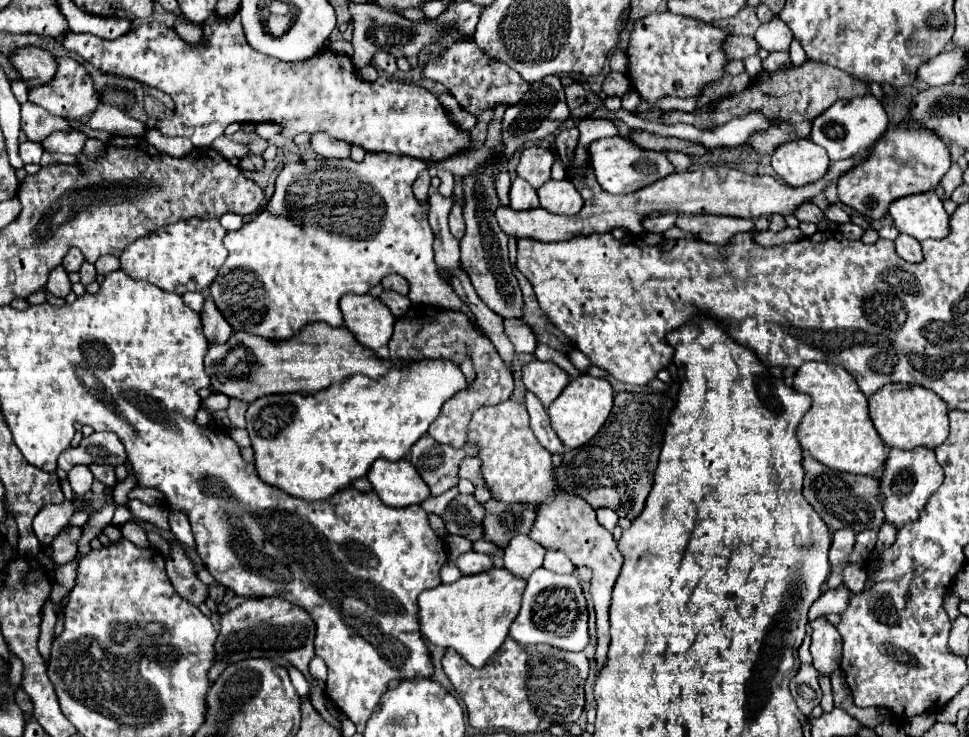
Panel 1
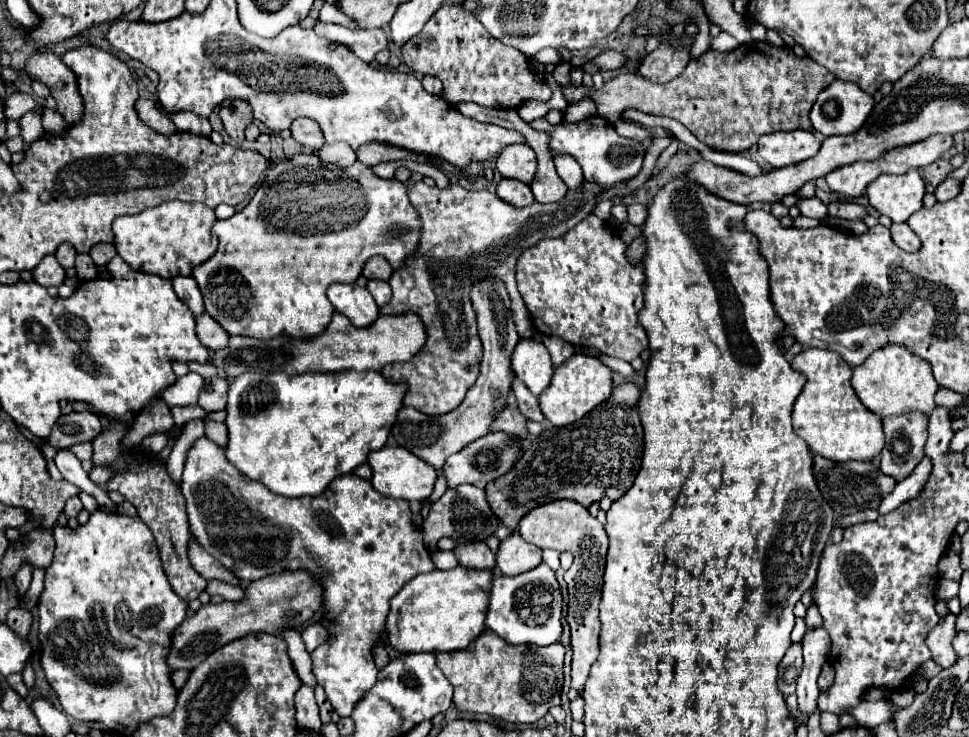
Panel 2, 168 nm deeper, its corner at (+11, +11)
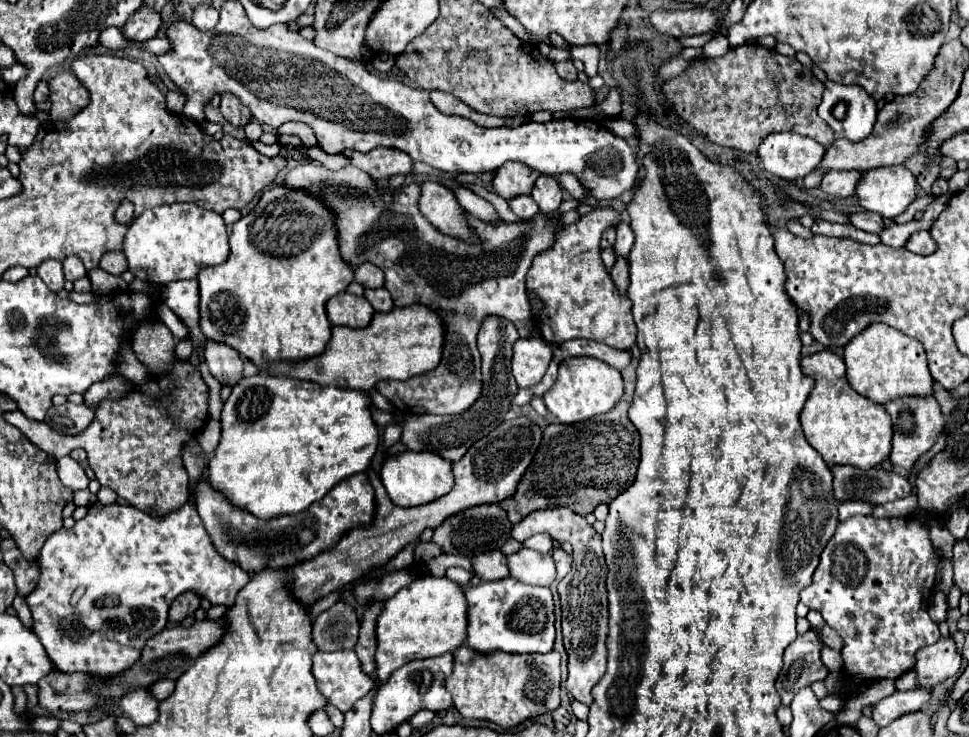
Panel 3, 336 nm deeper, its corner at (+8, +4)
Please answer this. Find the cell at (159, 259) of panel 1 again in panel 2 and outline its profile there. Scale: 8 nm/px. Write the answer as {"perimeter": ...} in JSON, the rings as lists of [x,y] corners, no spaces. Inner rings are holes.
{"perimeter":[[[166,201],[164,205],[152,207],[152,209],[144,209],[138,215],[120,215],[114,219],[112,229],[114,229],[114,245],[118,255],[132,265],[132,269],[136,271],[144,271],[144,273],[152,273],[152,275],[160,275],[164,279],[172,279],[176,275],[192,275],[192,269],[200,263],[204,263],[206,259],[210,259],[216,253],[216,245],[218,239],[212,235],[212,225],[216,223],[216,215],[214,209],[198,203],[198,201]]]}

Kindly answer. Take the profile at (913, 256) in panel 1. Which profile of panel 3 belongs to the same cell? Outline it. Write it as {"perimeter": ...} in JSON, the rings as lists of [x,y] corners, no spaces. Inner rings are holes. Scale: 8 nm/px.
{"perimeter":[[[919,230],[919,232],[915,232],[915,234],[907,240],[905,248],[911,250],[911,252],[915,252],[915,254],[929,256],[931,252],[935,252],[937,246],[935,246],[935,242],[933,242],[933,238],[929,236],[927,230]]]}

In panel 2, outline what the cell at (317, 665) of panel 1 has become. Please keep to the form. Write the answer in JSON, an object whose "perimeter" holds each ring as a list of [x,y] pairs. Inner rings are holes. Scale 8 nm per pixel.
{"perimeter":[[[316,619],[316,621],[308,623],[308,625],[302,629],[302,639],[304,639],[304,643],[306,643],[308,653],[310,653],[312,649],[316,649],[318,645],[322,645],[328,637],[330,637],[330,631],[326,629],[326,625],[324,625],[322,619]]]}

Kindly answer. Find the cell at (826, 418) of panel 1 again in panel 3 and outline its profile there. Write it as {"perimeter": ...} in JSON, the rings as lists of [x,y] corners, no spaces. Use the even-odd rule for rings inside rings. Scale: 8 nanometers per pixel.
{"perimeter":[[[831,350],[805,356],[801,360],[801,370],[805,376],[815,380],[815,388],[801,410],[801,426],[807,442],[823,456],[827,464],[849,464],[861,470],[879,466],[891,452],[893,434],[891,418],[885,408],[859,396],[847,384],[845,362]]]}

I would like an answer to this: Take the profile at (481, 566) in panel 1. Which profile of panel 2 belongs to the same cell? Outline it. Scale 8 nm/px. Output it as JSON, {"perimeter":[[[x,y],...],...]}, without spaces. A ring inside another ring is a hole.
{"perimeter":[[[468,543],[458,545],[454,549],[460,565],[470,569],[494,569],[496,567],[496,555],[488,549],[486,543]]]}

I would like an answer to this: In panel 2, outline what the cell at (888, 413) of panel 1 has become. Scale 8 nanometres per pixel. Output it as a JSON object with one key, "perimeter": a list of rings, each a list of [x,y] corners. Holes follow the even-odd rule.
{"perimeter":[[[884,345],[876,349],[868,359],[852,369],[852,387],[858,395],[858,399],[874,413],[886,417],[886,415],[900,415],[910,411],[920,413],[932,413],[934,395],[938,391],[938,383],[934,381],[932,367],[926,359],[914,355],[904,345]]]}

